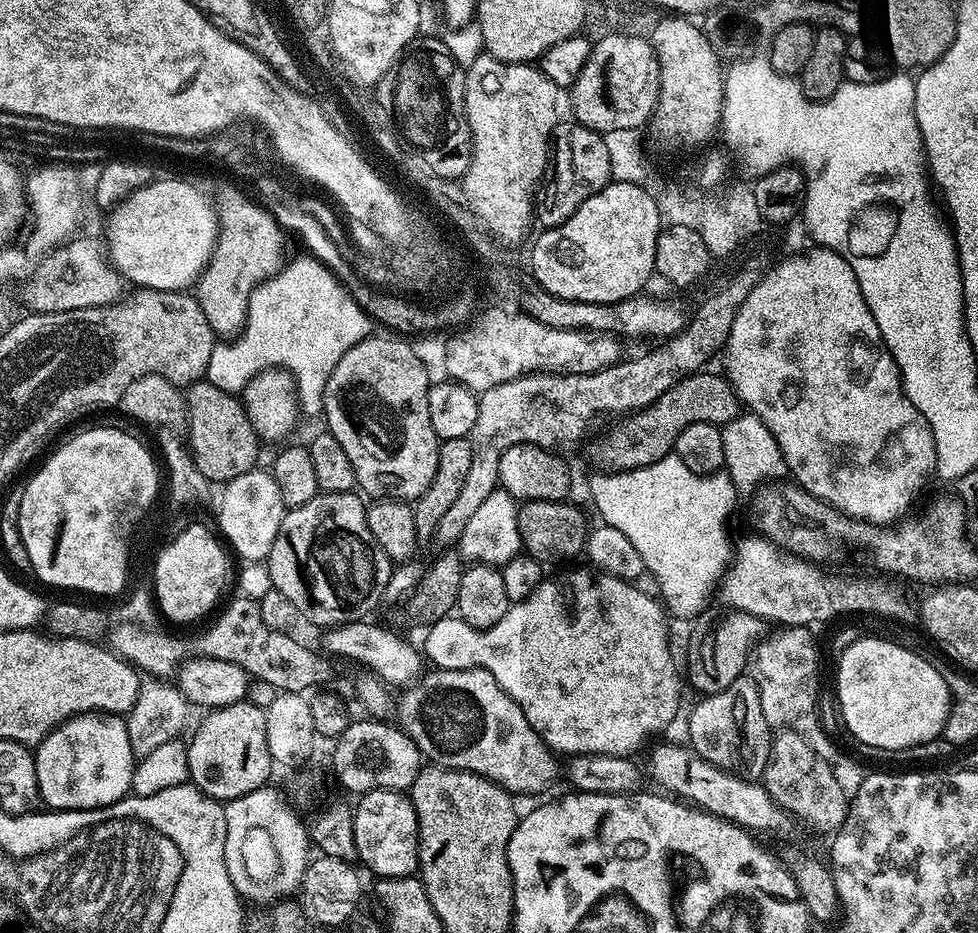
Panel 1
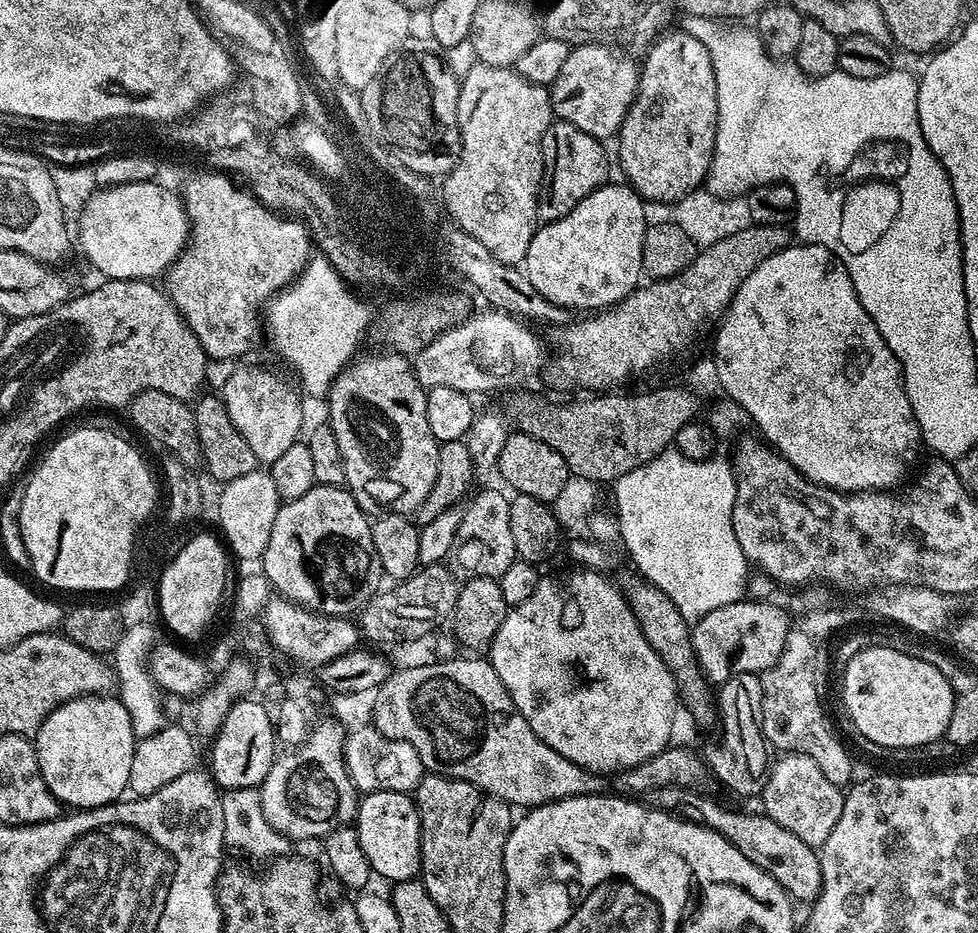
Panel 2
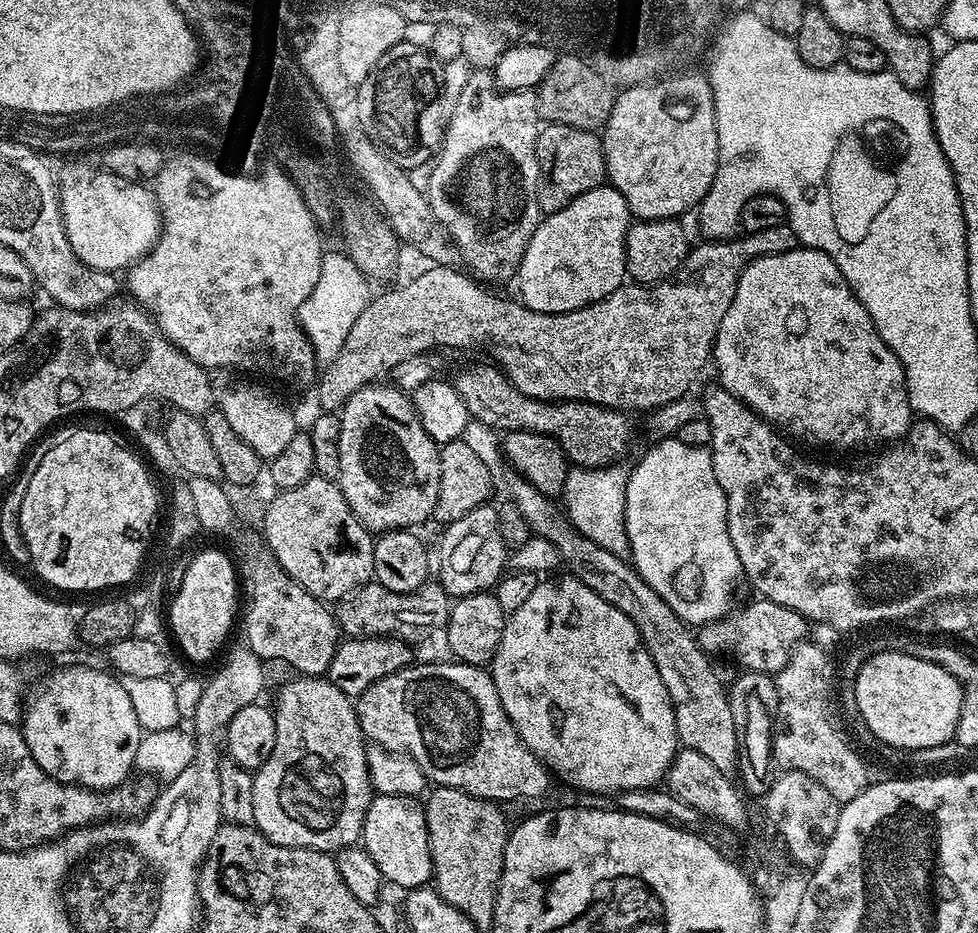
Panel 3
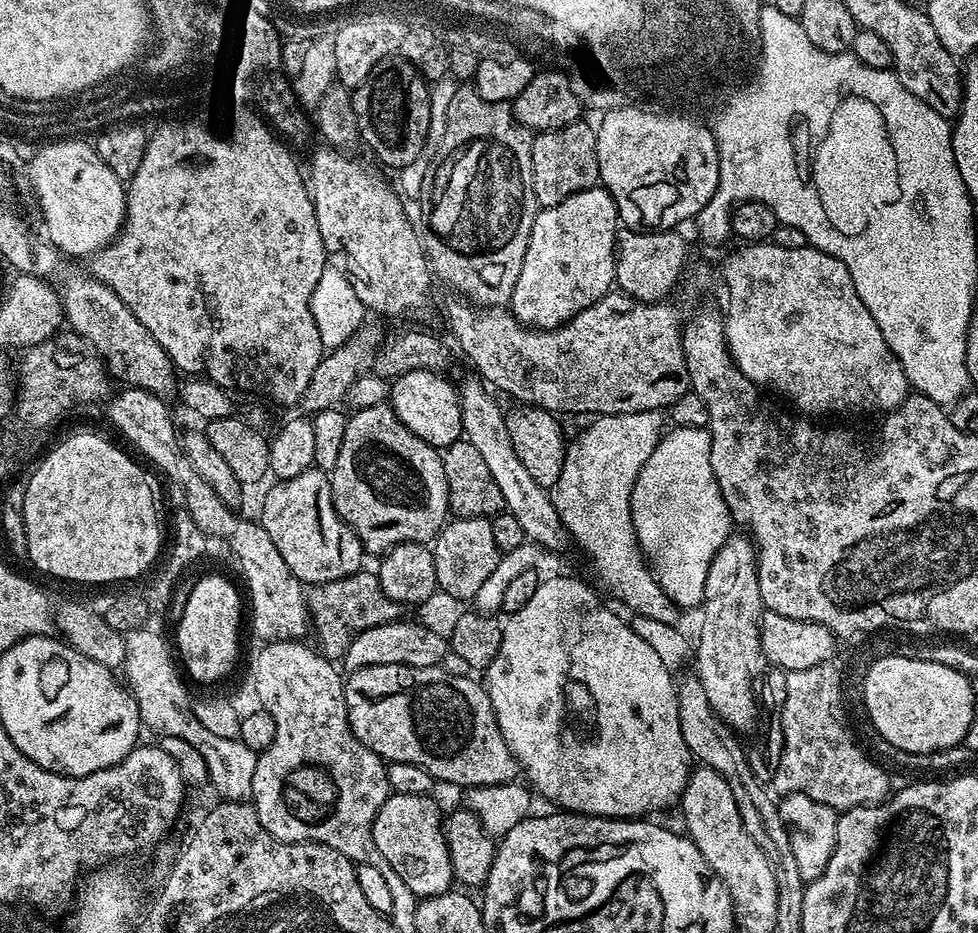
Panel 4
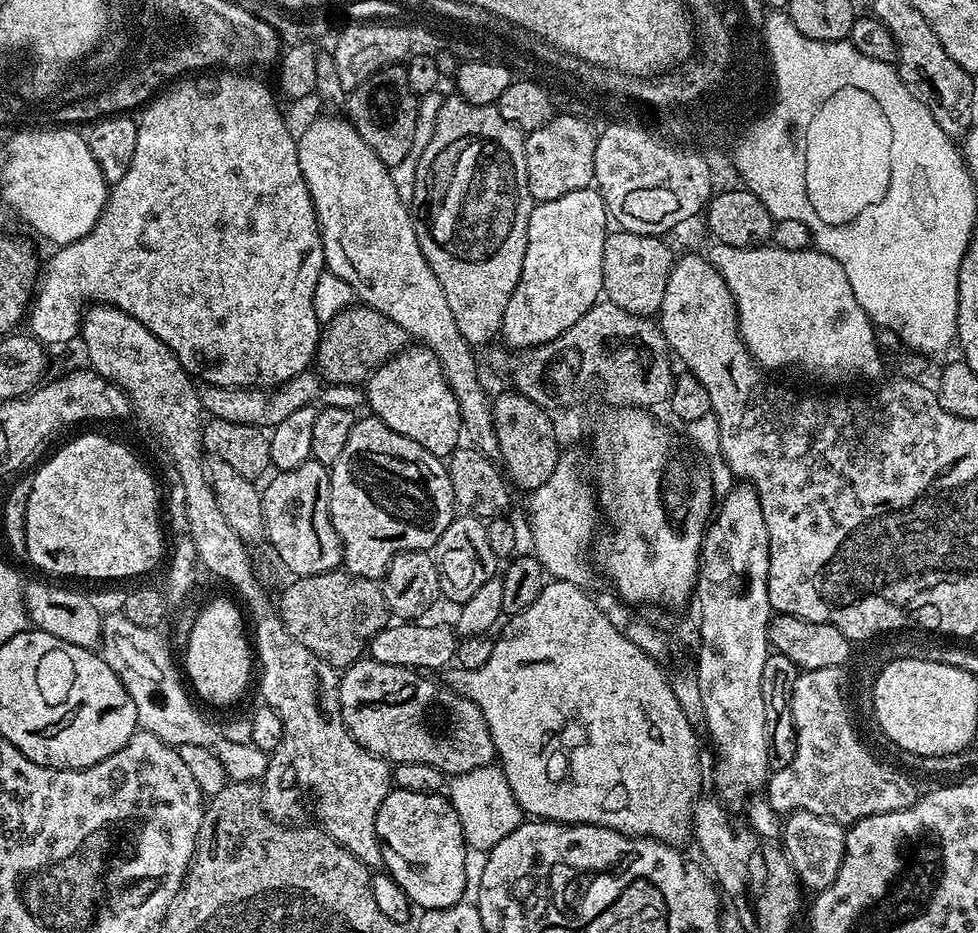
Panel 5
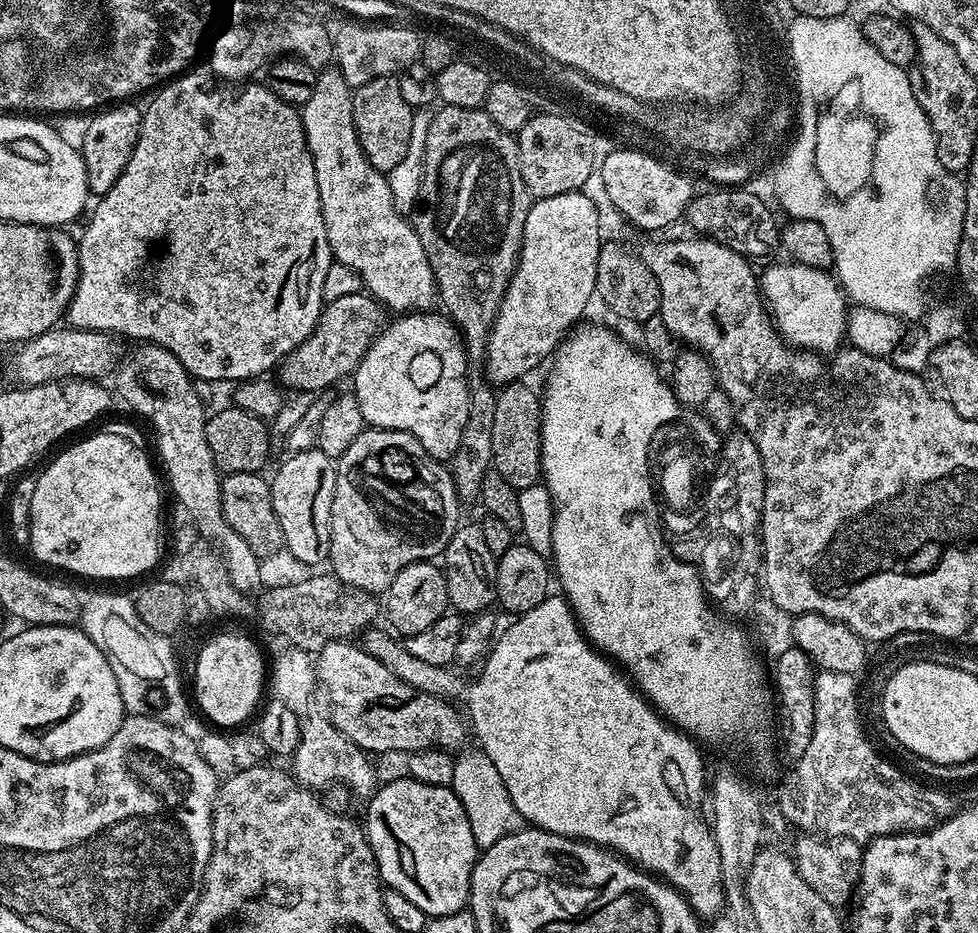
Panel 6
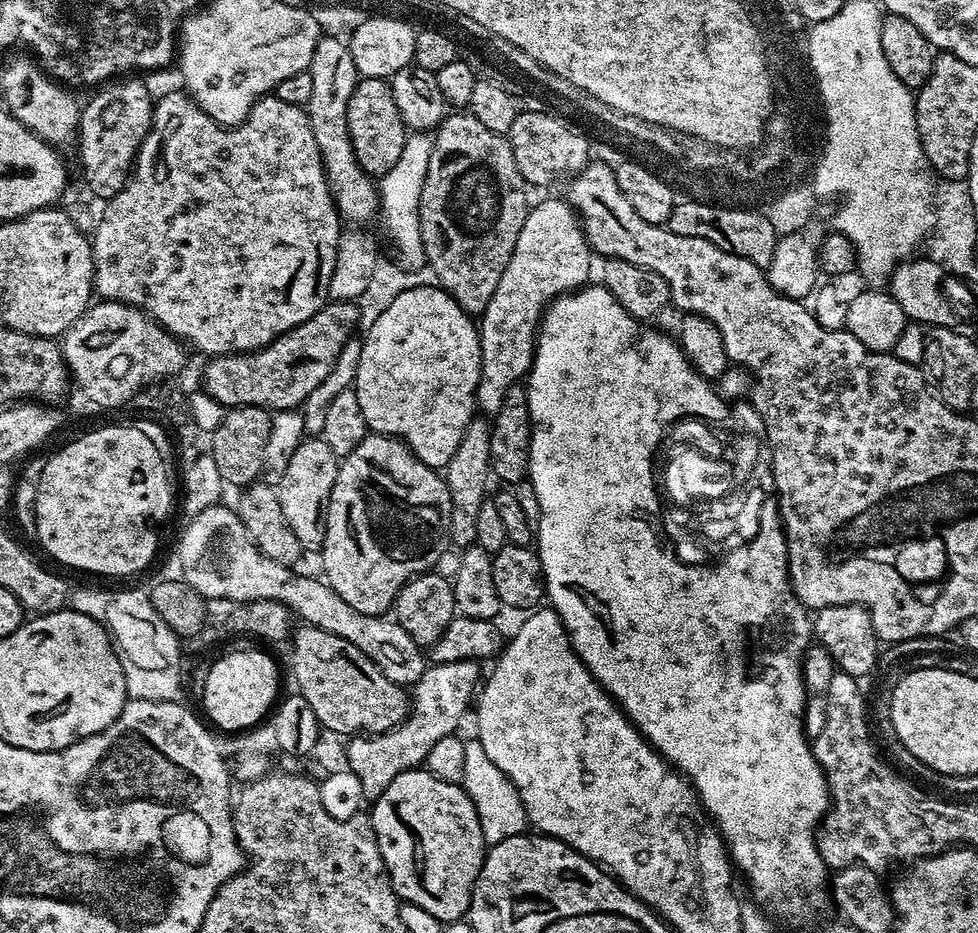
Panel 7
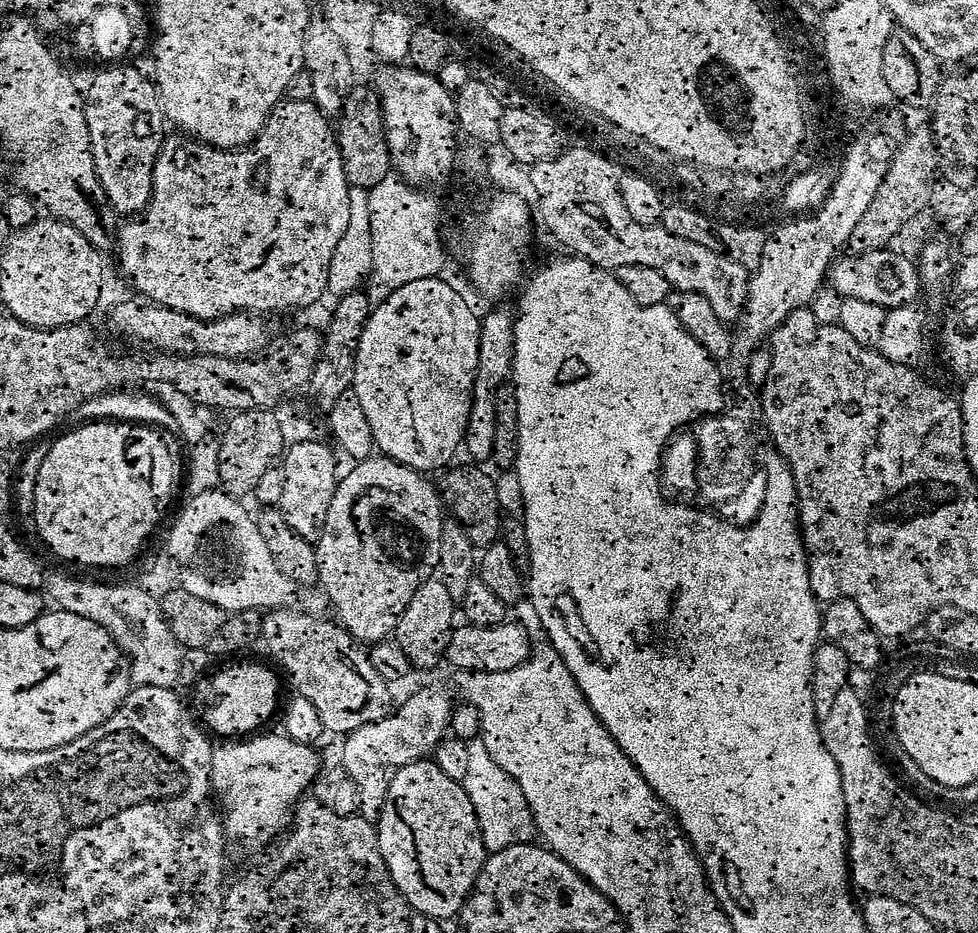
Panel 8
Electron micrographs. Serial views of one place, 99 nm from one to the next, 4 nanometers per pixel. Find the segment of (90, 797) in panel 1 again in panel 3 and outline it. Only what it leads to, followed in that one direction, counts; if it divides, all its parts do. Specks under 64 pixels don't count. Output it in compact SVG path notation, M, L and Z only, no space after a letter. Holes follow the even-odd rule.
M84 664L60 668L37 686L33 696L31 693L27 697L22 712L24 741L40 769L58 782L76 784L80 788L90 788L93 792L117 788L133 775L138 742L142 735L129 695L120 685L119 679L111 671L108 672L100 668L87 668Z

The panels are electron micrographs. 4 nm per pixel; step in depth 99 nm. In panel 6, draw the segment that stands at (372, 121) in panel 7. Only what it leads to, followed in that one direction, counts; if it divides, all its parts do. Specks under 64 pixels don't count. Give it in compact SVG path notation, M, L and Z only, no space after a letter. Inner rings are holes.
M396 76L374 78L363 84L352 93L352 109L354 110L354 126L358 134L358 142L374 170L385 174L394 170L402 158L406 156L410 143L413 106L406 102L402 94L402 86Z

